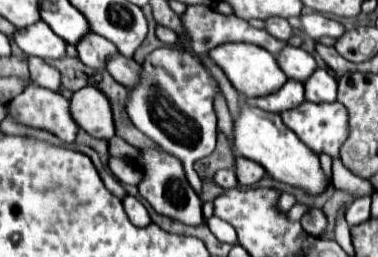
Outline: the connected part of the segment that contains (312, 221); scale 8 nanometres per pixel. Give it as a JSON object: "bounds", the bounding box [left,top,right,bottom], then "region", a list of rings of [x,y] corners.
{"bounds":[299,208,327,236],"region":[[[309,208],[299,222],[301,222],[303,230],[305,230],[307,234],[311,234],[311,236],[319,236],[319,234],[325,230],[325,226],[327,226],[325,214],[323,214],[319,208]]]}

